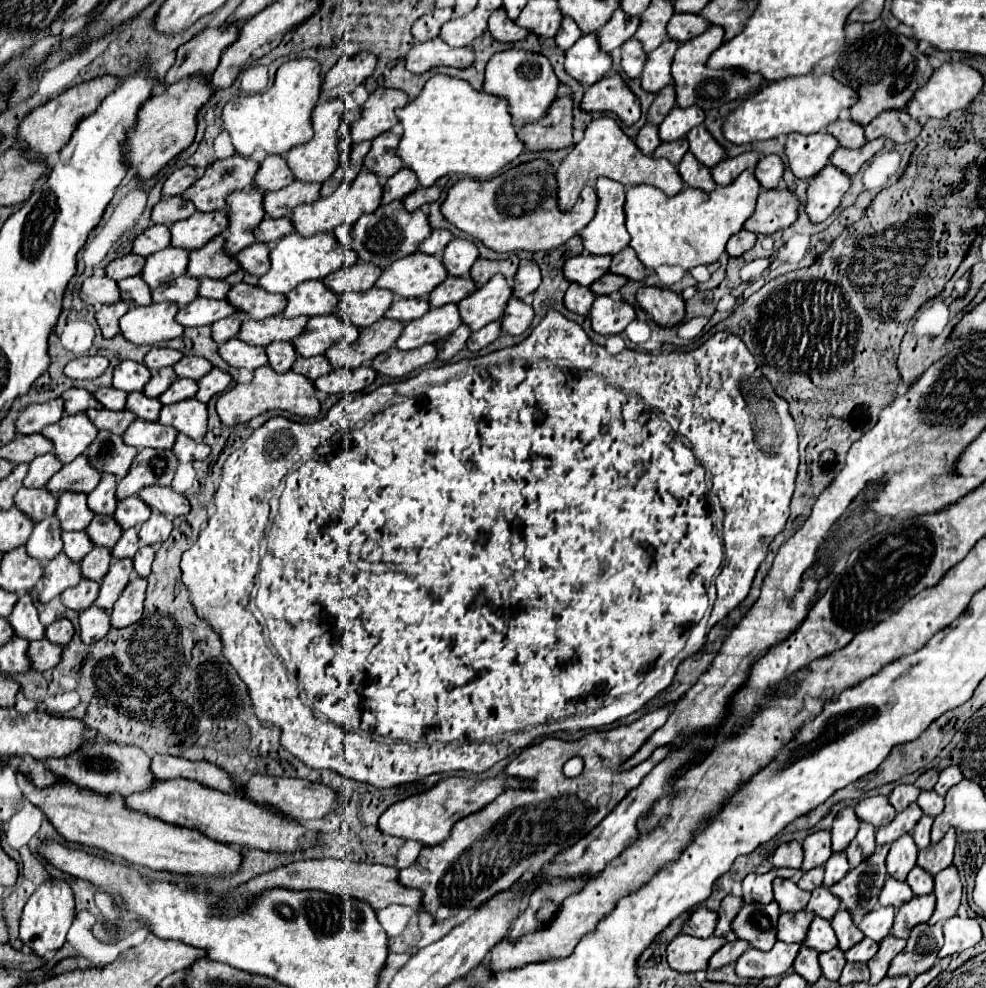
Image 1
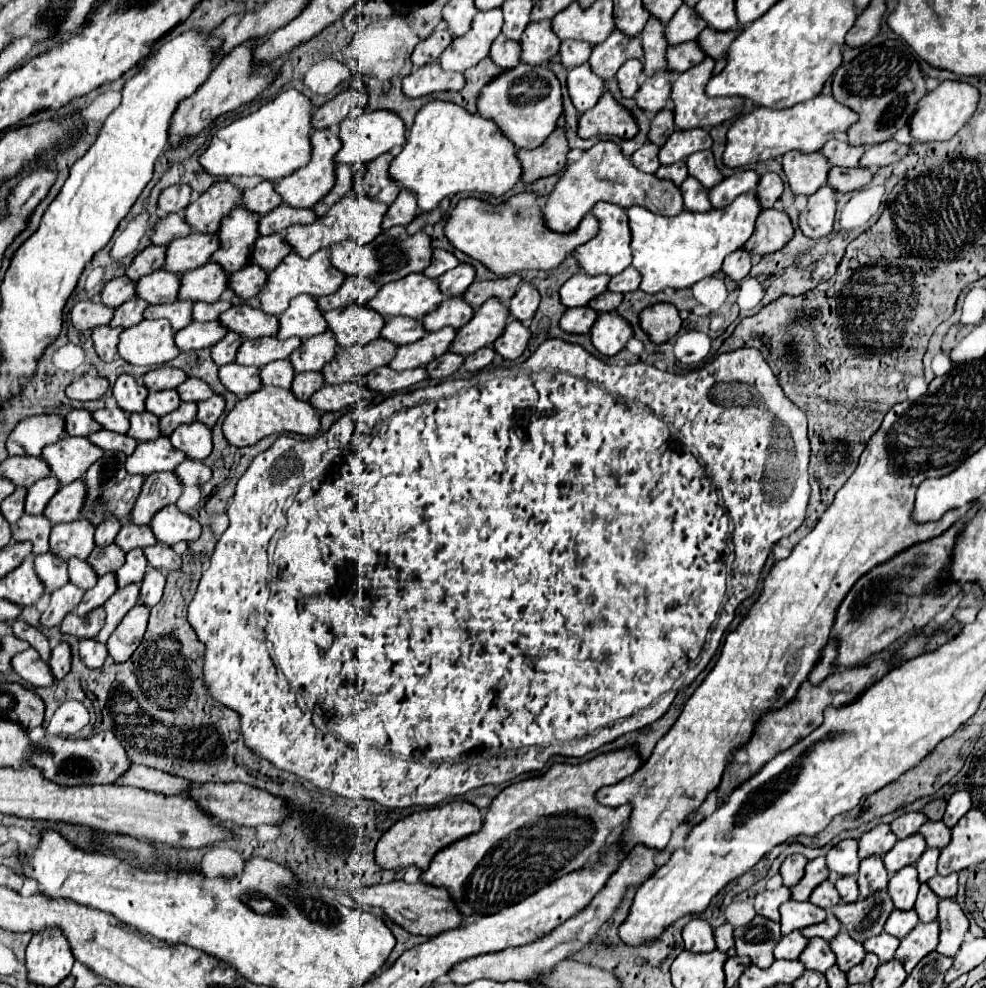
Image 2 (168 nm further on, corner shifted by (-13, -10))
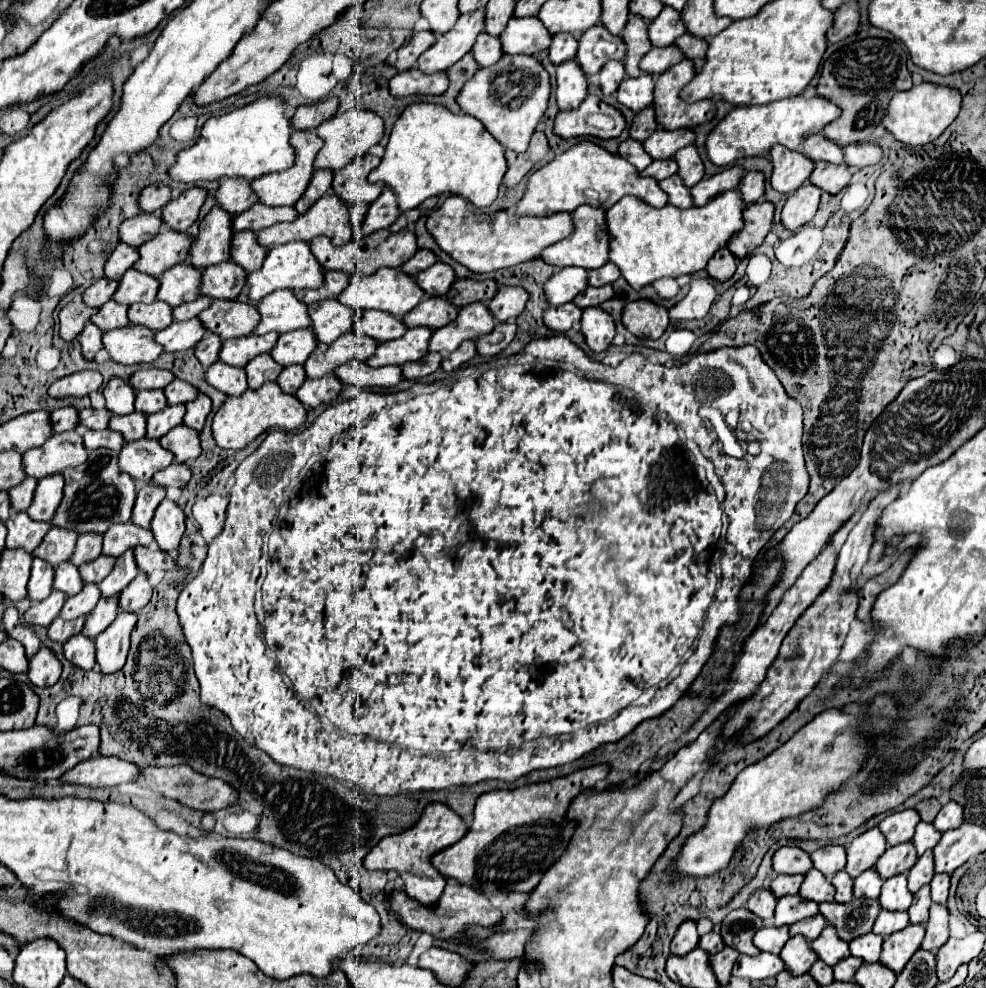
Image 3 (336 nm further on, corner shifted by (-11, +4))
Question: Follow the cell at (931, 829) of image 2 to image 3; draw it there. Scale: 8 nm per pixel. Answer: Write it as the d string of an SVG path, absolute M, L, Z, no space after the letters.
M919 822L915 828L913 844L917 848L917 854L921 856L925 850L935 848L935 844L941 840L941 832L931 822Z

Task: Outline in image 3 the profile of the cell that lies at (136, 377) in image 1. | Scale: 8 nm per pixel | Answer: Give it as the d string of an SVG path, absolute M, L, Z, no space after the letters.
M113 376L103 388L103 396L107 400L107 408L113 414L131 414L135 402L135 390L119 376Z

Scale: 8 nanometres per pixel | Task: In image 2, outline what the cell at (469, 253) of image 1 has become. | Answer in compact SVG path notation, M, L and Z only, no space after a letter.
M459 264L453 270L437 278L437 286L443 296L461 296L469 284L475 280L475 268L469 264Z

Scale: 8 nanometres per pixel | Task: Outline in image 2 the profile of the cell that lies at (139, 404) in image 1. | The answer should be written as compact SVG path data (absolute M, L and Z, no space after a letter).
M141 412L141 414L131 414L129 416L129 430L127 436L131 436L137 442L149 442L153 438L159 438L159 430L157 430L157 422L159 418L153 418L153 414Z

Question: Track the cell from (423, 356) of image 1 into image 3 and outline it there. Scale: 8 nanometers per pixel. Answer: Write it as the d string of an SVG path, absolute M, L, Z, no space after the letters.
M349 360L347 364L339 366L335 374L345 384L353 384L357 388L389 388L389 386L397 386L399 380L403 378L401 368L395 368L395 366L371 368L369 364L359 360Z

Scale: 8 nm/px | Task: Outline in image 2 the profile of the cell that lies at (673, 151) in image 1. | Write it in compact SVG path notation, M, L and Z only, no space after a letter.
M677 162L677 164L671 164L671 166L661 166L661 168L655 172L655 176L661 178L661 180L669 180L669 182L673 182L675 186L679 186L679 184L687 178L685 162Z

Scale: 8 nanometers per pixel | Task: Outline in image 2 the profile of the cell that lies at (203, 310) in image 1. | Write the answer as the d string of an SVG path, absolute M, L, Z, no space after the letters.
M191 322L183 330L175 332L175 346L181 352L211 348L217 344L229 330L221 326L221 322Z

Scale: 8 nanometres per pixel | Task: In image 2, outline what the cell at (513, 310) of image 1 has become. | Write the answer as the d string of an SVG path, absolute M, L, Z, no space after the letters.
M509 322L505 332L493 342L493 350L505 358L505 360L515 360L523 354L529 342L529 328L521 326L521 322Z

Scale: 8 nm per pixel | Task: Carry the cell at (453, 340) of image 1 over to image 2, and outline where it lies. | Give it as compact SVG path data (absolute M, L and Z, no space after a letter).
M445 352L441 358L437 358L435 362L429 362L425 366L429 378L433 380L443 380L447 376L451 376L459 366L463 364L463 356L457 356L453 352Z

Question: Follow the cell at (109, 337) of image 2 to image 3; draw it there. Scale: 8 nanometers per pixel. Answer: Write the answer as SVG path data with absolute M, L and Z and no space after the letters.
M87 324L83 328L83 332L79 334L79 342L83 346L83 356L87 360L93 360L93 356L103 348L103 332L99 332L99 328L95 328L95 324Z

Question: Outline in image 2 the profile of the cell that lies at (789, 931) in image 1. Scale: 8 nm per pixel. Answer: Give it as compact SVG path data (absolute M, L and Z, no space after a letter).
M797 930L793 934L787 934L783 936L777 946L773 948L773 956L779 960L797 960L797 954L801 954L801 950L805 948L805 942L807 938Z

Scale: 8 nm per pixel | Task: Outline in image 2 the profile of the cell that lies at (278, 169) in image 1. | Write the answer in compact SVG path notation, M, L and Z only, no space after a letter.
M261 182L255 188L247 188L241 194L241 206L249 212L255 214L267 214L273 208L277 208L281 204L281 200L277 198L277 194L273 194L273 184L271 182Z

